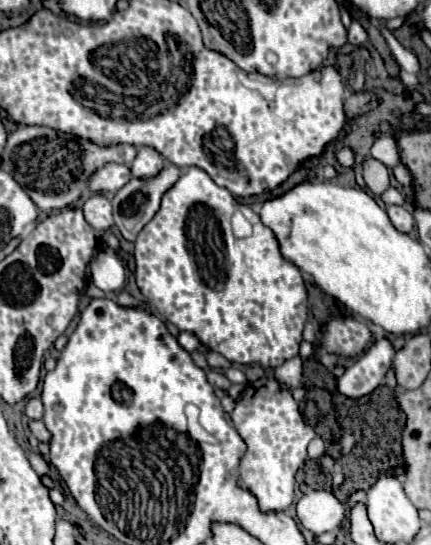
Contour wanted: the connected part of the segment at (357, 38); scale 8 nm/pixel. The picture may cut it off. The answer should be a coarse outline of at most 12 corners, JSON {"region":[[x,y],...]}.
{"region":[[357,20],[349,26],[349,42],[361,46],[367,40],[365,28]]}

